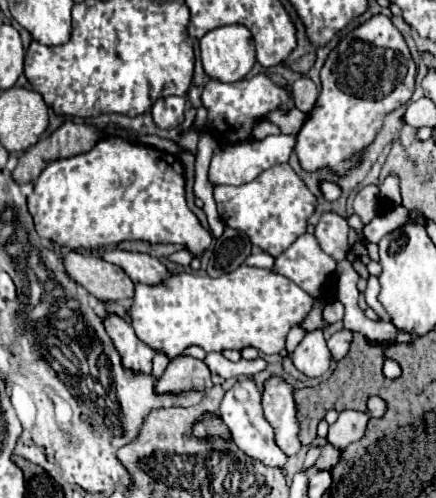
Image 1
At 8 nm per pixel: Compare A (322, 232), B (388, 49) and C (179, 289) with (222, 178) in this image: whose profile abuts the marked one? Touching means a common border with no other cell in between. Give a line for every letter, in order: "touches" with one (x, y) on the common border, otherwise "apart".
A: apart
B: touches (295, 142)
C: apart

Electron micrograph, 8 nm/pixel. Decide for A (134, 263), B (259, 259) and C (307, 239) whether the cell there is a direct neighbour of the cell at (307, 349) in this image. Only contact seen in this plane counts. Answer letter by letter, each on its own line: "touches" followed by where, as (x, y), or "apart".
A: apart
B: apart
C: touches (316, 329)

